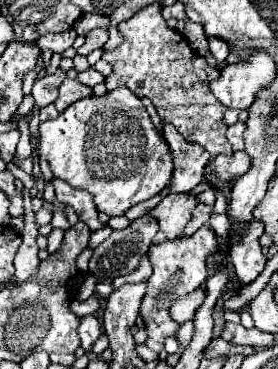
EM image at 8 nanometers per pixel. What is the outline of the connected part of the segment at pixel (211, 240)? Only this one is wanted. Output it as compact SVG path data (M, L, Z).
M209 226L199 228L193 236L183 238L183 240L165 240L159 244L153 244L149 248L149 260L153 266L153 274L147 280L147 294L141 302L141 318L145 322L145 330L147 330L147 340L145 346L151 350L163 350L165 338L175 338L179 332L179 324L171 318L169 308L177 298L187 296L189 292L193 292L195 288L199 288L207 274L207 258L213 256L217 252L217 238L215 232Z

